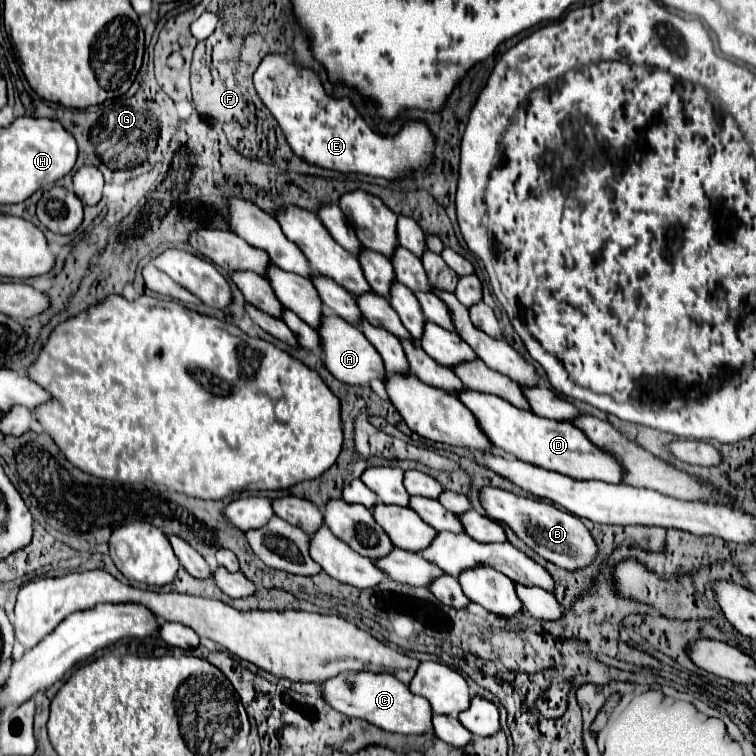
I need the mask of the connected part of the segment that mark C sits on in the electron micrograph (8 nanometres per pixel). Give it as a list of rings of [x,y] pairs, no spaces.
[[[343,671],[327,681],[323,681],[323,693],[325,699],[333,709],[347,717],[357,717],[365,719],[371,725],[389,731],[389,733],[401,733],[401,735],[425,735],[433,733],[433,709],[425,697],[419,697],[409,691],[409,687],[395,677],[387,673],[353,673],[353,671]]]

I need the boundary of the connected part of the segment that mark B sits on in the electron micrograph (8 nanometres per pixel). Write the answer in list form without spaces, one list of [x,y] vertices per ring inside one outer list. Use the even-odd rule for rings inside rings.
[[[485,487],[481,491],[481,503],[493,521],[501,521],[503,525],[511,527],[519,539],[523,539],[533,551],[537,551],[543,559],[555,563],[557,567],[563,567],[569,571],[585,569],[593,563],[599,551],[593,535],[583,525],[583,521],[577,515],[557,509],[551,503],[537,501],[531,497],[519,497],[495,487]]]

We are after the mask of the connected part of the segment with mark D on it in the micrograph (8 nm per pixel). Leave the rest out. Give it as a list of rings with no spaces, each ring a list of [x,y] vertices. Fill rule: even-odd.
[[[461,391],[459,393],[461,403],[471,409],[485,431],[485,435],[491,439],[495,447],[499,447],[505,453],[515,455],[517,459],[555,471],[563,473],[571,479],[599,479],[605,483],[623,483],[623,467],[617,457],[611,453],[599,449],[593,445],[581,429],[577,429],[573,423],[561,423],[545,417],[537,417],[535,413],[527,413],[523,409],[513,407],[511,403],[505,403],[497,395],[487,395],[479,391]]]

